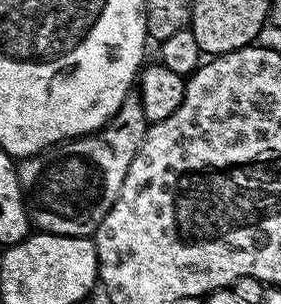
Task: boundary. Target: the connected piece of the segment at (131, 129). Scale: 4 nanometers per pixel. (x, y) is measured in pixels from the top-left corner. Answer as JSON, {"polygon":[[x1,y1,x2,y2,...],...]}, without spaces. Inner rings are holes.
{"polygon":[[130,93,118,113,100,130,79,139,65,139,38,155,21,158,16,172,24,198,32,206,33,224,50,235,95,236,98,225,110,213,114,201,118,201,130,161,134,161,134,153,138,153,147,132,140,96]]}

